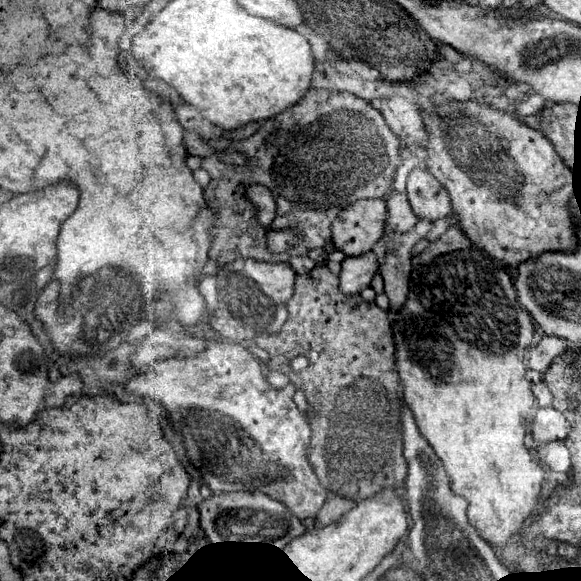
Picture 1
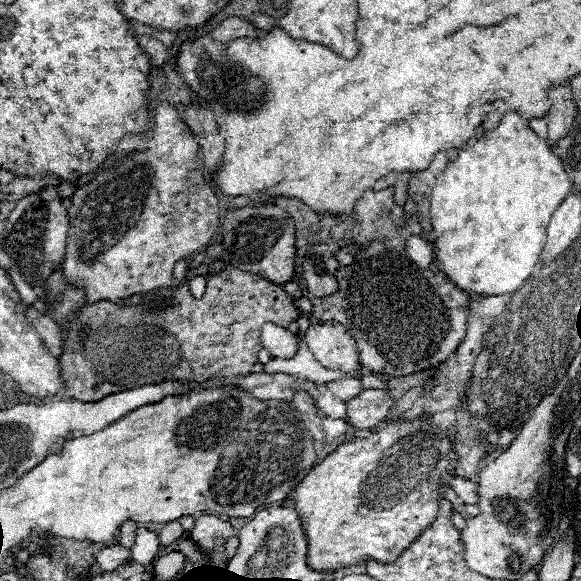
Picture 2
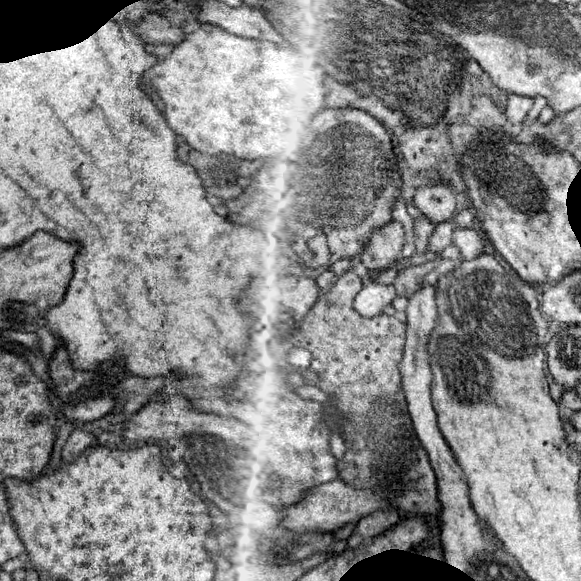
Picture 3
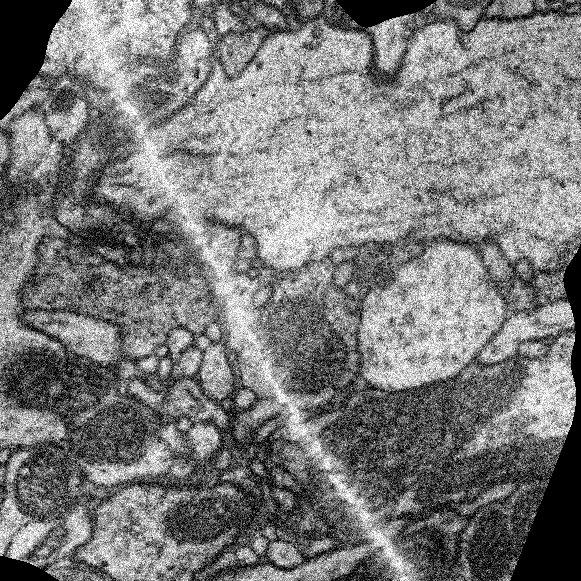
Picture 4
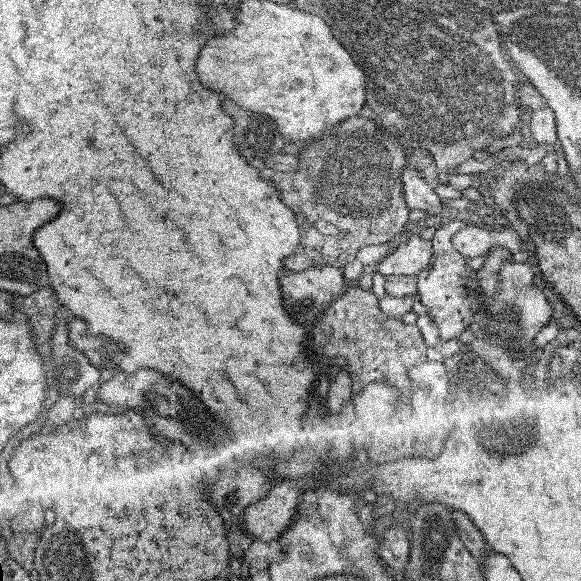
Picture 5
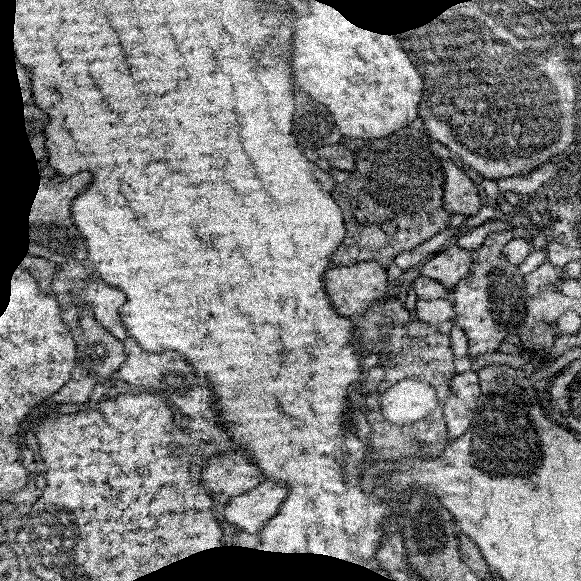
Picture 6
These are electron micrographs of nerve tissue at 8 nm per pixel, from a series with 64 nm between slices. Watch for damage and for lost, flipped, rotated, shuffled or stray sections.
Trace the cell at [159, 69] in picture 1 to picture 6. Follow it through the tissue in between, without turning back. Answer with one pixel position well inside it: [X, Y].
[344, 57]

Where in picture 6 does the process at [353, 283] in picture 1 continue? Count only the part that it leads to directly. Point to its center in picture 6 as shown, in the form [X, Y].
[433, 313]

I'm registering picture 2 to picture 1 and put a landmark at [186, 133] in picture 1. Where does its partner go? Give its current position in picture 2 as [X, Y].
[421, 165]

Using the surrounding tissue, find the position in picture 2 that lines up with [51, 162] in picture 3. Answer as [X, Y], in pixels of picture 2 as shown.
[430, 24]

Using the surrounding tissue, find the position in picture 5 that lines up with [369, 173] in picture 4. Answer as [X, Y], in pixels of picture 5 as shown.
[169, 181]

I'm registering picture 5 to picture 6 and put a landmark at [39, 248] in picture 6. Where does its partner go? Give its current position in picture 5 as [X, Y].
[1, 279]

